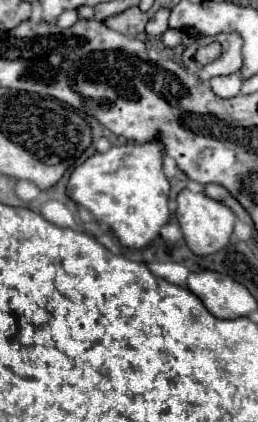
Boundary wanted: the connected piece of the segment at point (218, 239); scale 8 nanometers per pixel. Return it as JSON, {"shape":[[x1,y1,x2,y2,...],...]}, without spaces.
{"shape":[[183,188,177,194,177,212,175,212,181,232,185,236,187,246,197,254,197,256,207,256,213,252,219,252,229,244,229,238,233,234,233,224,235,224,235,214,231,212,229,206,223,202,217,202,203,192,191,192]]}

